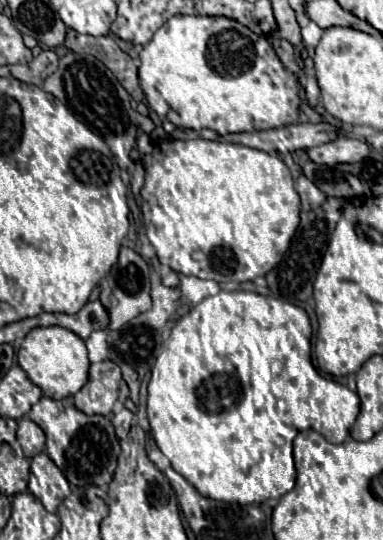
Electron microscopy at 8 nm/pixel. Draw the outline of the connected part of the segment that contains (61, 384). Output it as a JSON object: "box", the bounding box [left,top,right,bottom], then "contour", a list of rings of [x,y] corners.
{"box":[17,327,89,399],"contour":[[[35,327],[33,331],[29,331],[25,341],[21,343],[17,361],[19,367],[29,375],[29,379],[43,391],[43,395],[51,399],[71,397],[87,383],[89,359],[85,341],[63,327]]]}

